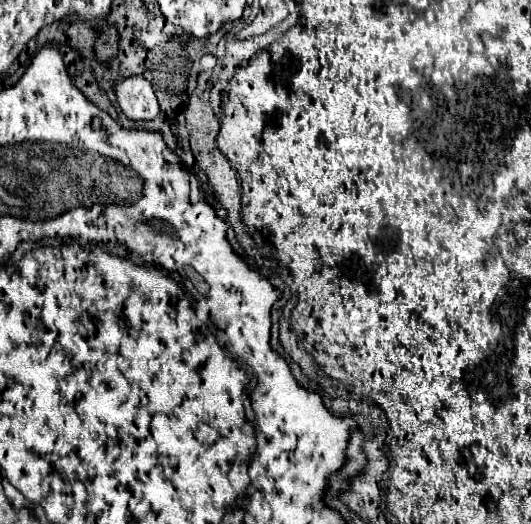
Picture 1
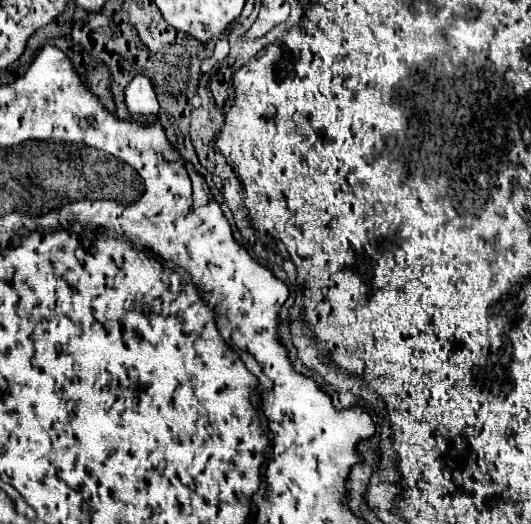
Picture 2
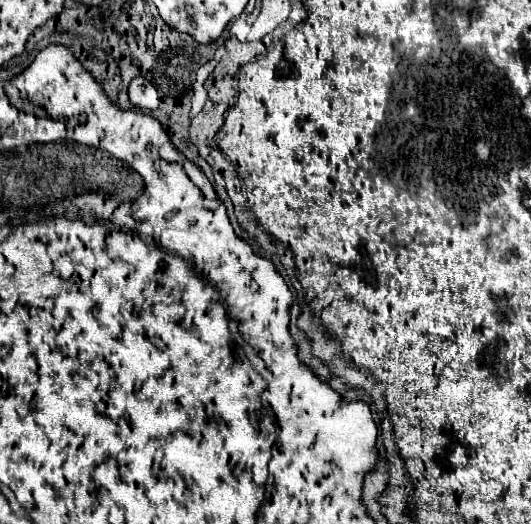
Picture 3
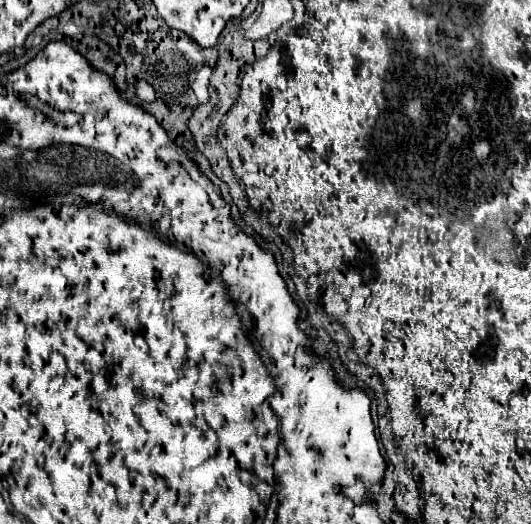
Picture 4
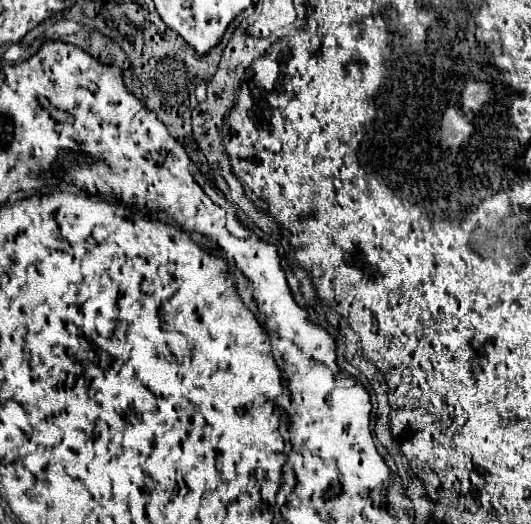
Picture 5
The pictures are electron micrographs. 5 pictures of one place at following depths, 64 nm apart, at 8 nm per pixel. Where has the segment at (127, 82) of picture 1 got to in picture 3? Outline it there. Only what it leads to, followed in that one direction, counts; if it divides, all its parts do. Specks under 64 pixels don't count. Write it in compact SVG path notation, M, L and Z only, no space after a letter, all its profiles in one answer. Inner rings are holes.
M142 76L132 80L128 94L130 94L130 100L136 108L142 108L142 110L156 110L158 108L156 88Z

